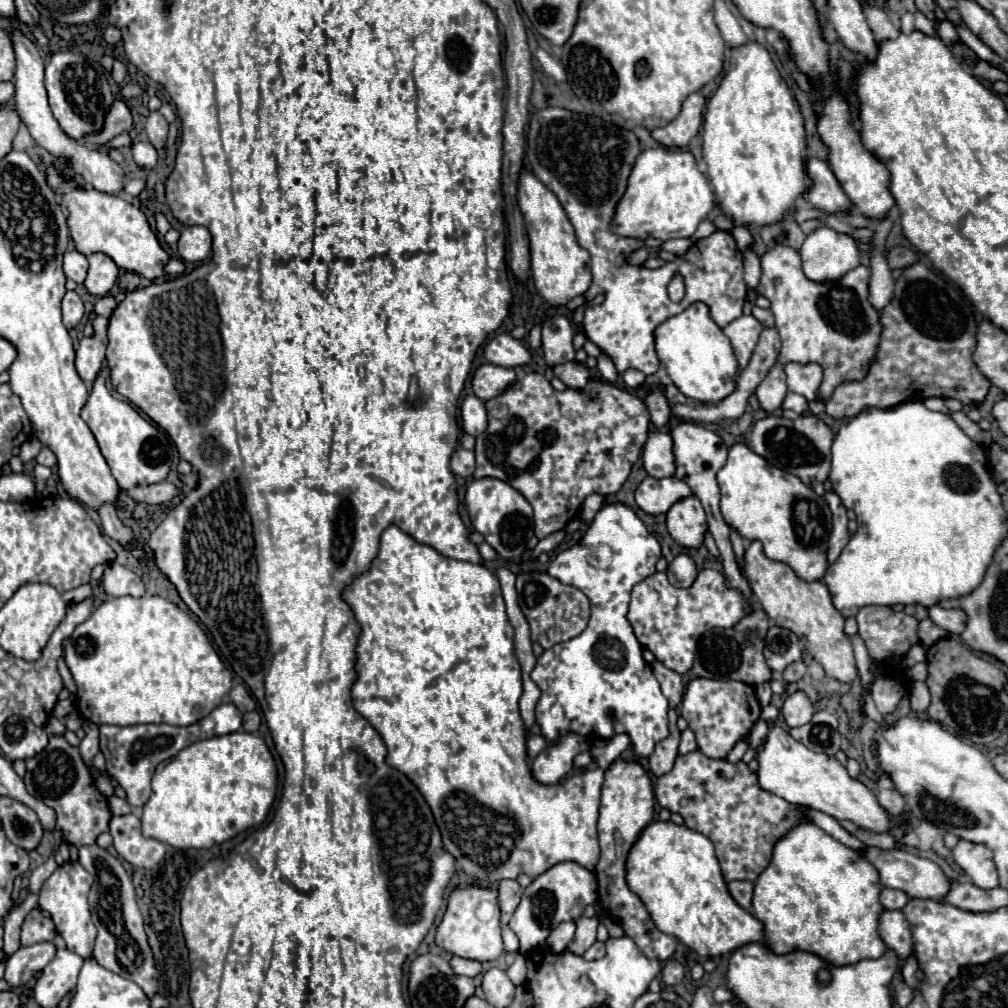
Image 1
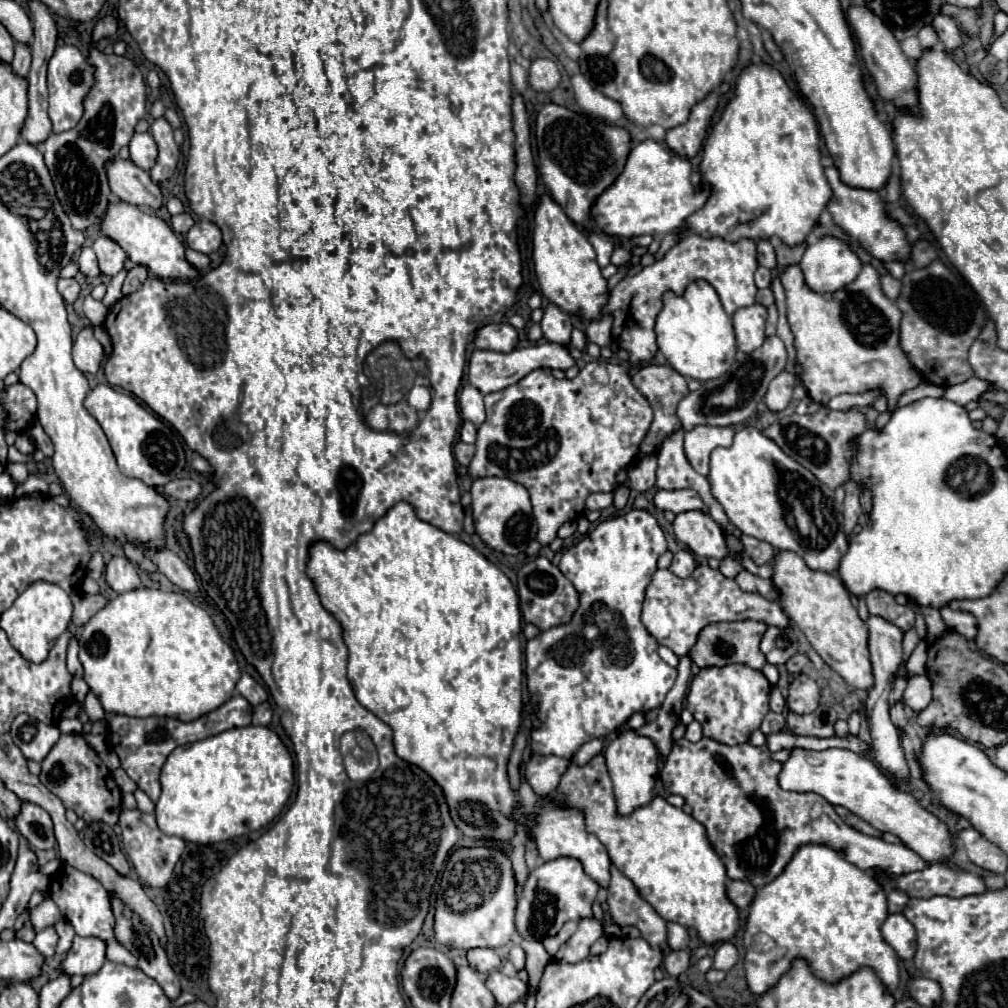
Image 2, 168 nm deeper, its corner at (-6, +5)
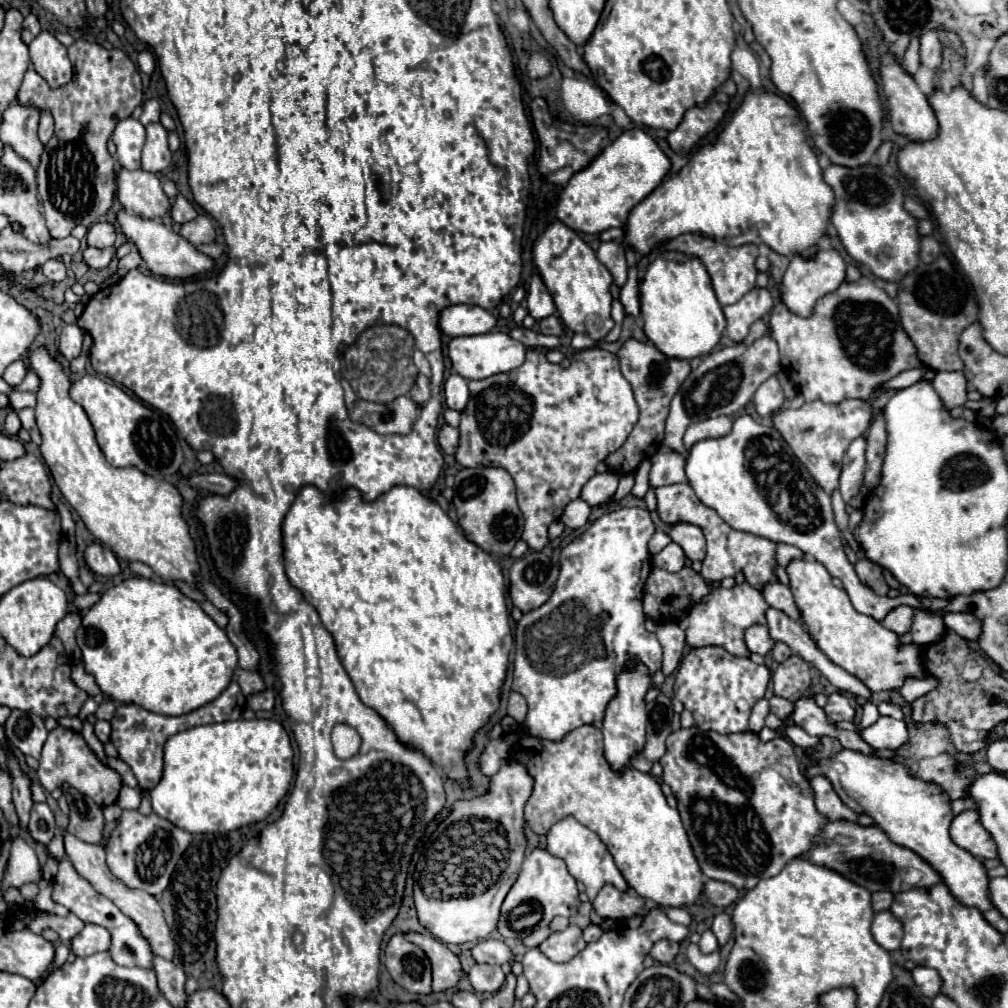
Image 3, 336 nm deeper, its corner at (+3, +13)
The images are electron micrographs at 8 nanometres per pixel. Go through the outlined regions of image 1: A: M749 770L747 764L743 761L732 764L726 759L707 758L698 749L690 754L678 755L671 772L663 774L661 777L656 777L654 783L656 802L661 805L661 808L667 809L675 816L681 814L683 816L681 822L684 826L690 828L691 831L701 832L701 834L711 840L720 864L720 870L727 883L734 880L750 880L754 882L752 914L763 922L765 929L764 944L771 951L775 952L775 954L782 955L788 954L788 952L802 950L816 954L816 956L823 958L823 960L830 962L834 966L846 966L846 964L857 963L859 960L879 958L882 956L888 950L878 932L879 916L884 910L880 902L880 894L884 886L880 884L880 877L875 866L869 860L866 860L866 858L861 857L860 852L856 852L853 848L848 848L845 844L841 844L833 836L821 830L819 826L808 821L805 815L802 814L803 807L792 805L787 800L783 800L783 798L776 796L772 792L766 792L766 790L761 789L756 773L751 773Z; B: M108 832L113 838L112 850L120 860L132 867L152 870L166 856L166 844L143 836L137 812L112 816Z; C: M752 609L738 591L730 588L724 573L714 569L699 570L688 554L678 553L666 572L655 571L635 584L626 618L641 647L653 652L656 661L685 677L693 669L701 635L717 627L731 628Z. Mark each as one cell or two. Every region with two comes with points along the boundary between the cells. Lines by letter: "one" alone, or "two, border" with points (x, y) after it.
A: two, border (806, 820), (797, 821), (774, 842), (771, 846), (770, 859), (754, 882)
B: one
C: two, border (699, 570), (694, 581), (688, 587), (675, 586), (670, 583), (665, 575), (666, 572)

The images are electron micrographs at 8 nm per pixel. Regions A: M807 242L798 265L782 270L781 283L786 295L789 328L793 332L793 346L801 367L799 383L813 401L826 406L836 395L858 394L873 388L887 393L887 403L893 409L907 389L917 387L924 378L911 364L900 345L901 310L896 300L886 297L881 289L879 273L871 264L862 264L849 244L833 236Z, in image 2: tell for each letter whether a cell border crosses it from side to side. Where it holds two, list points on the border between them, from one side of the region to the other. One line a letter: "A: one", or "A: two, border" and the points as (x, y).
A: two, border (862, 264), (854, 279), (832, 293), (818, 293), (811, 290), (804, 283), (798, 265)

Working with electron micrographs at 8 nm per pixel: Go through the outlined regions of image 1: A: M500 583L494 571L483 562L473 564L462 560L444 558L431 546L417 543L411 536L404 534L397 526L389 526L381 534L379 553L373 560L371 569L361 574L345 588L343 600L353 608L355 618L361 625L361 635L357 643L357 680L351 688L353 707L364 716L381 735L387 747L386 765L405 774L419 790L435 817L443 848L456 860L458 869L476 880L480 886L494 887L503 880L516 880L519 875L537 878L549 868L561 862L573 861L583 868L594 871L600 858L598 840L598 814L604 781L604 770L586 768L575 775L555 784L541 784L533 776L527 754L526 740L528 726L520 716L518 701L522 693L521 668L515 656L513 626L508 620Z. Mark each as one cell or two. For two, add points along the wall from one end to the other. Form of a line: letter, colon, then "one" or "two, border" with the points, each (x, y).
A: one

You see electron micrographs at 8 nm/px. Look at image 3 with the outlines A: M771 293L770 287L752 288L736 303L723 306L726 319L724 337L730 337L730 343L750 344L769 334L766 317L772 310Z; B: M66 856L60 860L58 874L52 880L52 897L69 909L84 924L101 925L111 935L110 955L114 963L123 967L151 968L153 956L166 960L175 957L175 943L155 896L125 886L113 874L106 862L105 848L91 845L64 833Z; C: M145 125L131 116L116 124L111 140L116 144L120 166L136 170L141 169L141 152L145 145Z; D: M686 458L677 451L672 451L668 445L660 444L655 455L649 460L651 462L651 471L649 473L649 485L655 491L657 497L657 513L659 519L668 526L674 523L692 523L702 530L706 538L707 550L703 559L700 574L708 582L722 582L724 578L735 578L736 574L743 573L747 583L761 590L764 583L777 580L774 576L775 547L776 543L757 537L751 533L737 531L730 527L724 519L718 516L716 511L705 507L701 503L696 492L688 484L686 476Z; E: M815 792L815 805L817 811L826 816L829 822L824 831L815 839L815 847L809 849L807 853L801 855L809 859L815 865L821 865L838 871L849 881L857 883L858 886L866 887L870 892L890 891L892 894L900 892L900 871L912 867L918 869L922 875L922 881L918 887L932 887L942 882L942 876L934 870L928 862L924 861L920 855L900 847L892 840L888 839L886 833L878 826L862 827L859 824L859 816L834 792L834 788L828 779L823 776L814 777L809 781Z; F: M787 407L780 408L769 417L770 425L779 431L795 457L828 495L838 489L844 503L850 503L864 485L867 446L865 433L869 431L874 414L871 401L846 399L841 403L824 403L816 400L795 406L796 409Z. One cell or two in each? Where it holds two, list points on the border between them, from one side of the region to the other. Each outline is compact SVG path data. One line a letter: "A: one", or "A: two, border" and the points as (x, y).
A: two, border (765, 318), (759, 318), (748, 329), (743, 339), (744, 341)
B: two, border (66, 855), (73, 868), (134, 923), (153, 955)
C: one
D: two, border (686, 483), (665, 484), (654, 489)
E: two, border (829, 821), (845, 819), (858, 824)
F: two, border (864, 436), (858, 436), (843, 454), (837, 488)

